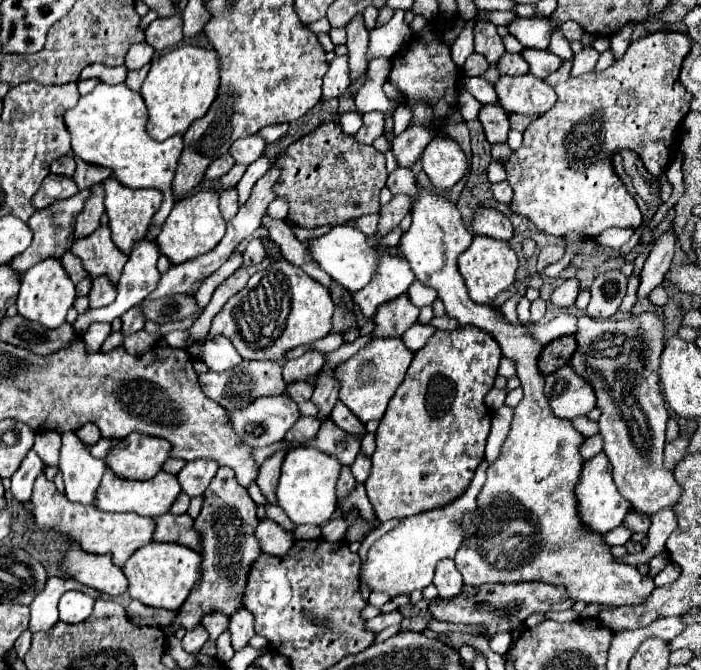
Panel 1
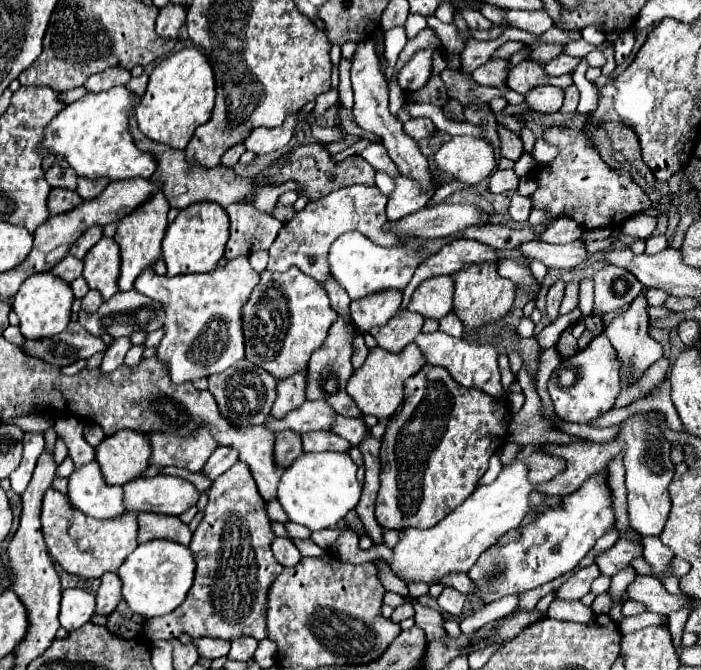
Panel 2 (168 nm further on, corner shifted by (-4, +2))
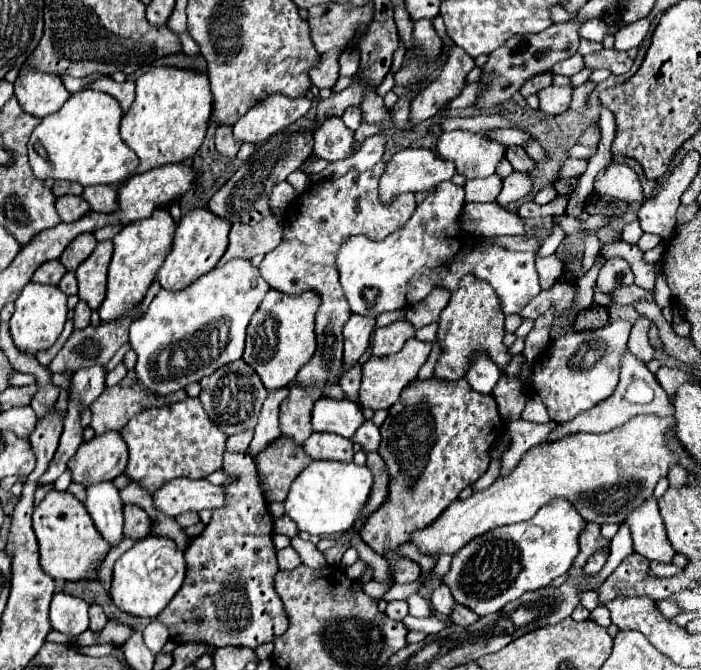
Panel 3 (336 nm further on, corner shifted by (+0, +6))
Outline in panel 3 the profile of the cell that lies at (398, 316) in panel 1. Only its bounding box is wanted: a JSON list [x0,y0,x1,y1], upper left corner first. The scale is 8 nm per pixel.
[372,320,416,356]

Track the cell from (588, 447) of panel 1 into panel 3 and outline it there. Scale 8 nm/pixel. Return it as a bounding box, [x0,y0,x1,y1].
[434,274,512,380]

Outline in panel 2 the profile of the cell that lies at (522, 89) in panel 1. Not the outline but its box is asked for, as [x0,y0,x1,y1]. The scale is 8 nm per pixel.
[526,86,564,114]

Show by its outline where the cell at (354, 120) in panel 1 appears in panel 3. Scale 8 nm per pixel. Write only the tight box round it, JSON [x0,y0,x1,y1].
[234,94,308,144]

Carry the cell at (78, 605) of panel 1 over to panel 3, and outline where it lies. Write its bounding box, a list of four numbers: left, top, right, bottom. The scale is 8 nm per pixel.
[50,592,88,636]

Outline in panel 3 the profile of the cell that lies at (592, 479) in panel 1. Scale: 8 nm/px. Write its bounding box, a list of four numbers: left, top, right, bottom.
[444,498,586,616]

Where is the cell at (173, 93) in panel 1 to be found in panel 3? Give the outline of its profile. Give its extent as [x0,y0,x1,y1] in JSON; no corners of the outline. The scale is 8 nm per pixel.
[120,66,212,172]

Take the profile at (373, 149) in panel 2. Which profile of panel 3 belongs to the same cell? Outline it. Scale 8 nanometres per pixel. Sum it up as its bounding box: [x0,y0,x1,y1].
[314,116,356,162]

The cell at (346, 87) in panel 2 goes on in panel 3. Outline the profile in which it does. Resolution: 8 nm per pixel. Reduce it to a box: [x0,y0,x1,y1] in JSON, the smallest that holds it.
[342,107,361,131]

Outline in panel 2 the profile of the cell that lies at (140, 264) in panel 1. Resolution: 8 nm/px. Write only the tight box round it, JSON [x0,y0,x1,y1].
[134,258,260,384]

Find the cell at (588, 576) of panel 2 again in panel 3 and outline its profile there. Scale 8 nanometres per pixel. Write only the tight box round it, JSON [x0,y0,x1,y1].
[582,550,608,574]

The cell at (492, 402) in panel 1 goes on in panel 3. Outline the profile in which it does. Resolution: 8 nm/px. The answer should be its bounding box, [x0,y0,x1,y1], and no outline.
[464,352,500,394]

